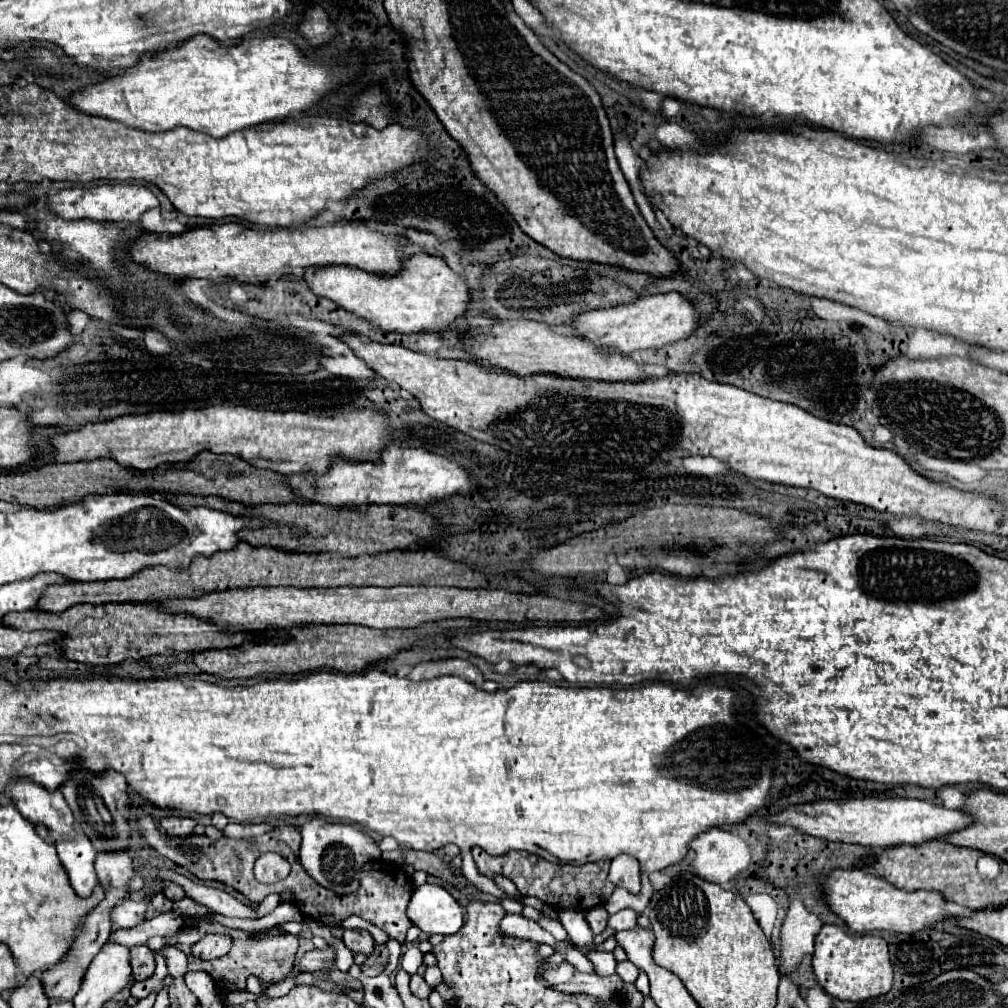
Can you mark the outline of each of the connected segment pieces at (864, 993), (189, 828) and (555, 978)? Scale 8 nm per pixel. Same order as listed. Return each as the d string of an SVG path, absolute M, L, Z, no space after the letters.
M824 925L816 937L816 951L812 957L816 981L822 989L842 1001L864 1001L890 991L892 987L892 963L888 955L888 943L878 935L850 935L838 925Z
M166 817L160 821L160 827L170 835L170 837L186 837L194 831L196 821L188 817Z
M562 963L558 967L552 967L544 973L544 979L552 985L558 985L558 983L564 983L564 981L570 981L572 979L572 965L570 963Z

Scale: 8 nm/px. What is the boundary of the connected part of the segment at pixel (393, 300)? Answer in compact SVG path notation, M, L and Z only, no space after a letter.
M424 251L414 253L410 257L404 257L402 269L396 275L366 275L364 271L358 271L358 267L340 265L306 269L304 281L318 297L326 297L326 299L338 303L340 307L356 313L358 317L364 317L372 325L376 325L384 331L396 331L396 333L440 331L448 323L452 323L458 315L462 315L468 307L468 301L470 301L464 277L454 273L442 257L432 257Z

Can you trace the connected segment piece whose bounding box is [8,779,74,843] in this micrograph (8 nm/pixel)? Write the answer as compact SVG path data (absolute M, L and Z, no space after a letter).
M28 779L12 781L8 791L16 809L26 819L48 827L50 843L56 843L66 831L70 831L70 827L74 827L74 815L60 791L46 791Z

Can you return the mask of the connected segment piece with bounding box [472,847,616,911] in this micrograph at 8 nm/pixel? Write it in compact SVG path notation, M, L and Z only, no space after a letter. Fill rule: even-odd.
M472 847L472 855L474 855L474 863L476 863L480 875L486 875L486 877L504 875L506 879L510 879L516 885L520 895L536 897L556 909L582 907L582 911L586 911L596 905L602 905L616 889L616 885L612 885L608 881L608 867L610 867L608 861L586 863L586 865L576 867L576 865L548 863L546 859L542 859L538 855L530 855L526 851L508 851L500 857L492 857L486 851L482 851L480 847Z

